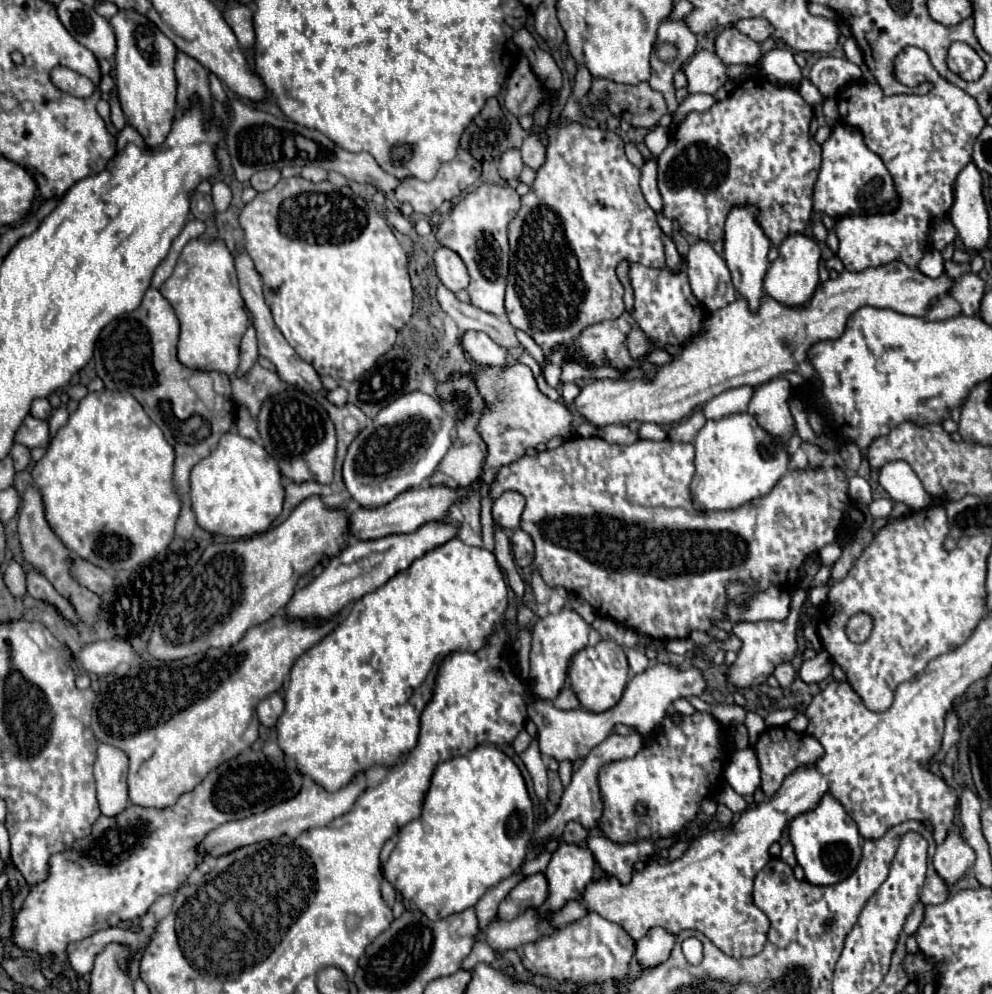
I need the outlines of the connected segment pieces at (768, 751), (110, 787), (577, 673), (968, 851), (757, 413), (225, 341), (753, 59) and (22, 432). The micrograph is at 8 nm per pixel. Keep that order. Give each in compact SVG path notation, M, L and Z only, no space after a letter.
M781 725L781 727L769 727L761 733L761 737L755 745L755 755L757 755L759 767L761 767L761 789L763 789L765 797L771 799L779 791L785 775L789 775L789 771L793 771L801 765L813 765L817 759L821 759L823 747L811 735L807 735L807 733L801 735L787 725Z
M97 741L97 759L93 773L97 779L97 799L103 815L117 815L117 811L123 811L129 805L127 767L129 757L125 751Z
M611 639L599 641L595 647L585 647L573 657L569 667L571 689L577 693L581 705L589 711L607 711L609 707L613 707L613 703L621 699L627 679L629 679L629 665L625 651Z
M953 827L947 833L945 841L937 845L937 851L933 857L933 865L937 873L949 885L953 885L957 879L965 875L965 869L969 869L973 863L975 863L975 851L967 845L965 837L961 835L961 829Z
M777 377L769 383L759 385L749 403L749 415L755 417L759 427L773 435L781 445L787 445L791 435L795 433L795 421L787 405L789 391L789 381Z
M191 239L175 265L173 275L159 289L173 305L179 323L179 361L189 369L221 371L233 375L239 367L239 343L249 327L249 317L239 295L233 255L223 239Z
M727 27L725 31L719 33L715 41L715 53L727 65L739 65L739 63L755 65L761 57L761 47L757 41L743 35L735 27Z
M27 415L21 423L21 427L15 433L15 443L25 445L27 449L45 447L49 441L49 427L45 421L39 421L31 415Z

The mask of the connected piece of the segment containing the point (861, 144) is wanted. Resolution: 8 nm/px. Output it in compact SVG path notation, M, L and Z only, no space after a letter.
M839 123L833 127L831 137L821 145L823 161L819 179L813 191L813 209L831 217L845 215L875 215L887 213L897 205L897 191L881 157L867 149L863 135L857 127Z

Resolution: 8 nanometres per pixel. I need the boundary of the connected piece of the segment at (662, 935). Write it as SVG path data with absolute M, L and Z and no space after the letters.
M655 927L635 943L635 959L641 965L641 969L657 967L659 963L665 963L669 959L669 953L673 949L675 937L669 935L665 929Z

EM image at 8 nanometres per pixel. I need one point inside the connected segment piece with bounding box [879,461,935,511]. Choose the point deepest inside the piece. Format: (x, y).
(898, 479)

